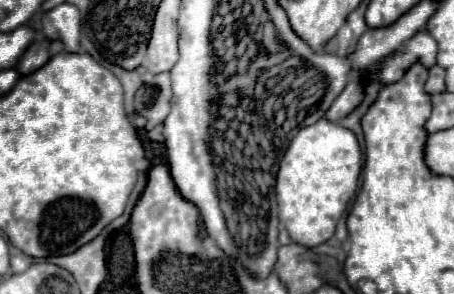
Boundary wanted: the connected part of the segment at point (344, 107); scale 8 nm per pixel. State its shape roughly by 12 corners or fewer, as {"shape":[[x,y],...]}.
{"shape":[[361,81],[349,83],[325,119],[337,123],[363,99]]}

